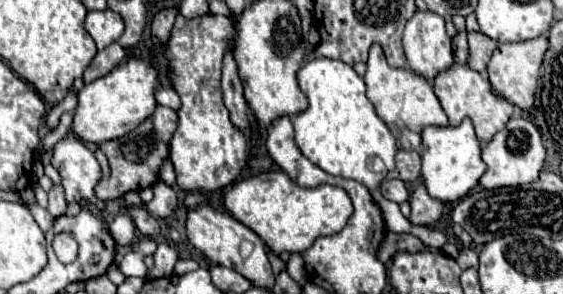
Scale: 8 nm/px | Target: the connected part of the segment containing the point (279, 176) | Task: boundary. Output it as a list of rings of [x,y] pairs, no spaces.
[[[264,172],[234,184],[226,192],[224,206],[236,220],[254,230],[274,254],[304,252],[316,238],[340,232],[352,216],[352,200],[344,188],[330,184],[302,188],[286,172]]]

